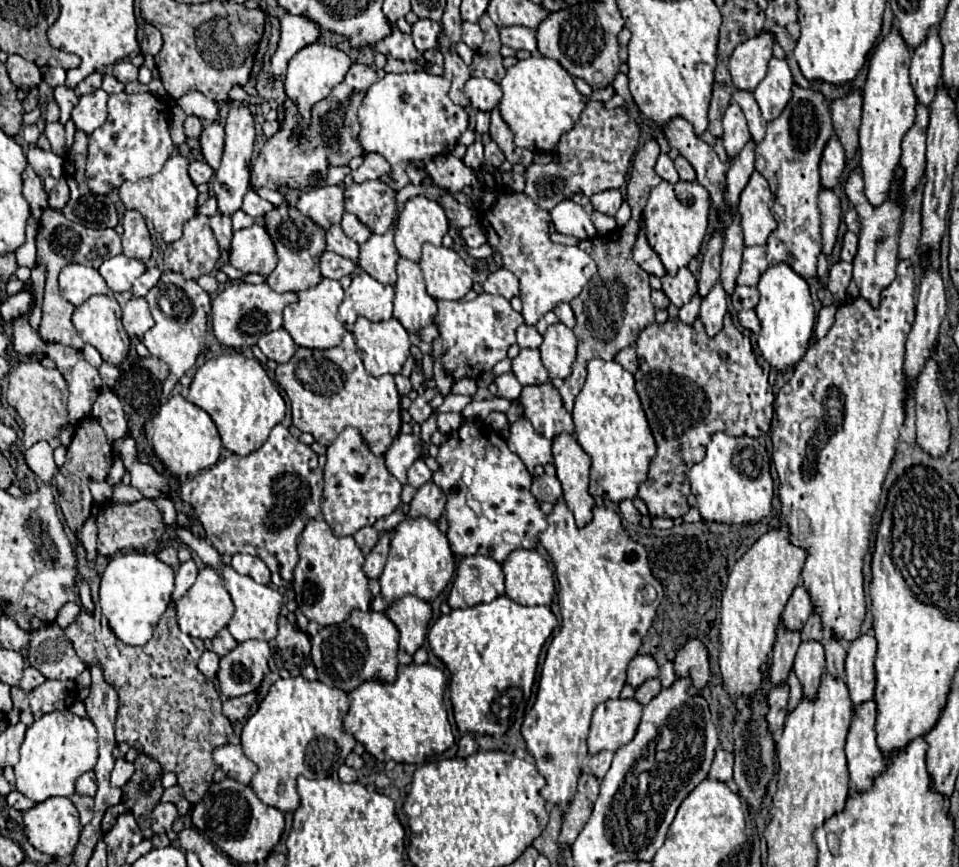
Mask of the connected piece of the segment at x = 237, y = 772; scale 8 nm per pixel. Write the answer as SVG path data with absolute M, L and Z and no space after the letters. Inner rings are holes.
M224 744L214 750L214 762L222 768L222 772L242 784L250 784L256 774L256 764L242 752L238 744Z

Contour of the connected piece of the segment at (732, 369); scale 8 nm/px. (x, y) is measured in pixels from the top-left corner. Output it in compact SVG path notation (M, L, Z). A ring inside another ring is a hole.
M728 314L724 318L722 332L718 332L714 338L706 336L700 320L696 320L694 326L686 326L680 320L678 322L668 320L666 324L654 322L638 336L638 358L640 368L634 374L636 390L658 446L658 452L650 462L648 480L640 486L638 498L646 502L650 516L678 518L684 516L690 508L686 502L686 496L690 494L688 470L704 458L704 450L712 434L718 430L734 436L748 434L752 438L766 434L772 422L774 394L768 384L768 378L764 376L762 368L754 358L754 352L750 348L750 336L746 336L740 328L736 328L736 324Z

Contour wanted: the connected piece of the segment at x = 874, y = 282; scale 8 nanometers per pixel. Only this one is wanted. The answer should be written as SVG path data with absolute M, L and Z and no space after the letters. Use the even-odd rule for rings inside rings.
M858 168L850 174L846 182L846 194L850 202L854 204L862 230L858 234L858 254L854 258L854 282L860 290L860 296L868 300L874 308L880 306L882 300L882 288L890 286L890 282L896 278L896 264L898 264L898 232L900 232L900 216L902 216L902 206L898 206L898 182L894 184L894 190L890 192L890 202L886 206L880 206L874 210L870 202L866 202L866 196L862 194L862 174L858 174Z

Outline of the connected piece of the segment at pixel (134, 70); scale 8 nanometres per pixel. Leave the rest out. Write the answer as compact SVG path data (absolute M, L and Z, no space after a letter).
M124 60L124 62L118 62L118 64L114 66L112 76L114 76L116 80L120 80L122 84L128 84L128 82L132 82L132 80L137 80L138 71L139 68L134 66L134 64L130 64L128 60Z

